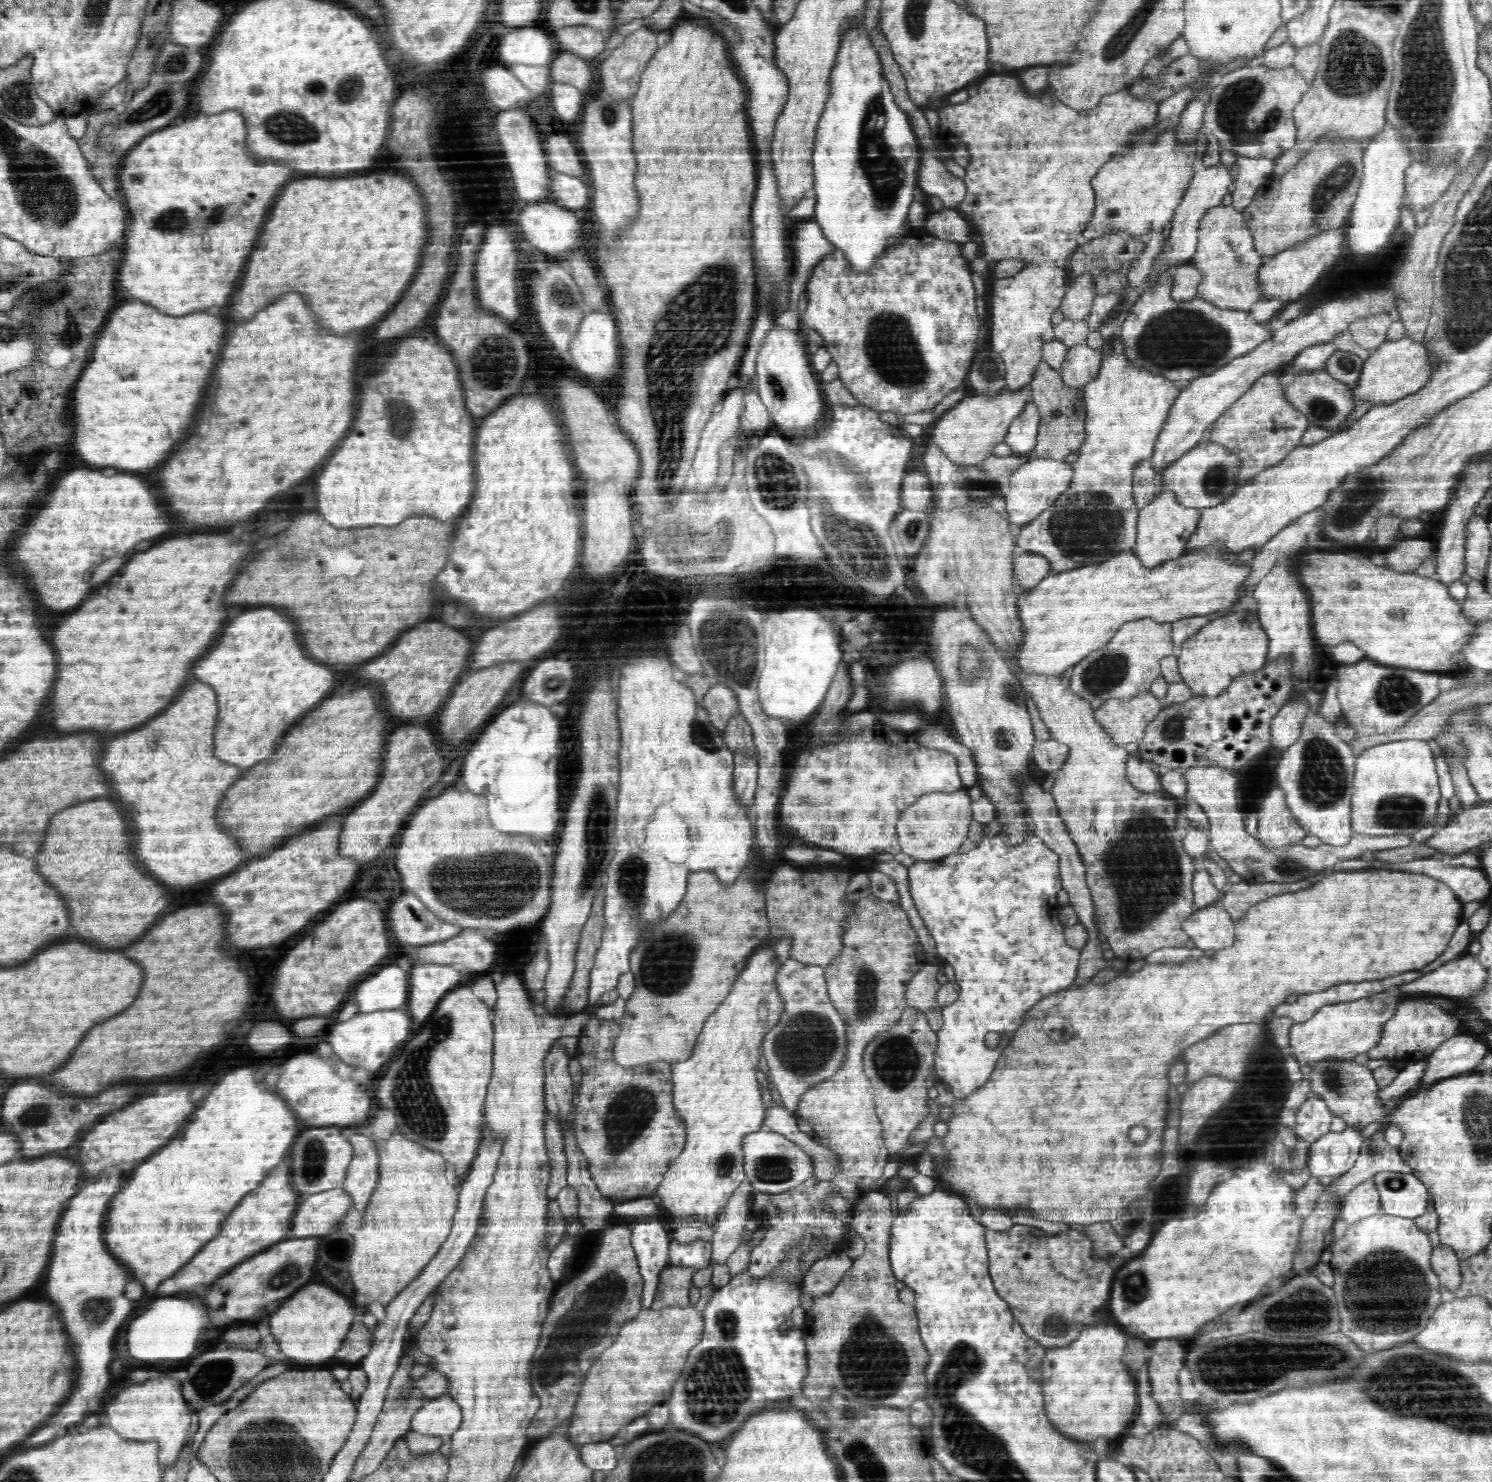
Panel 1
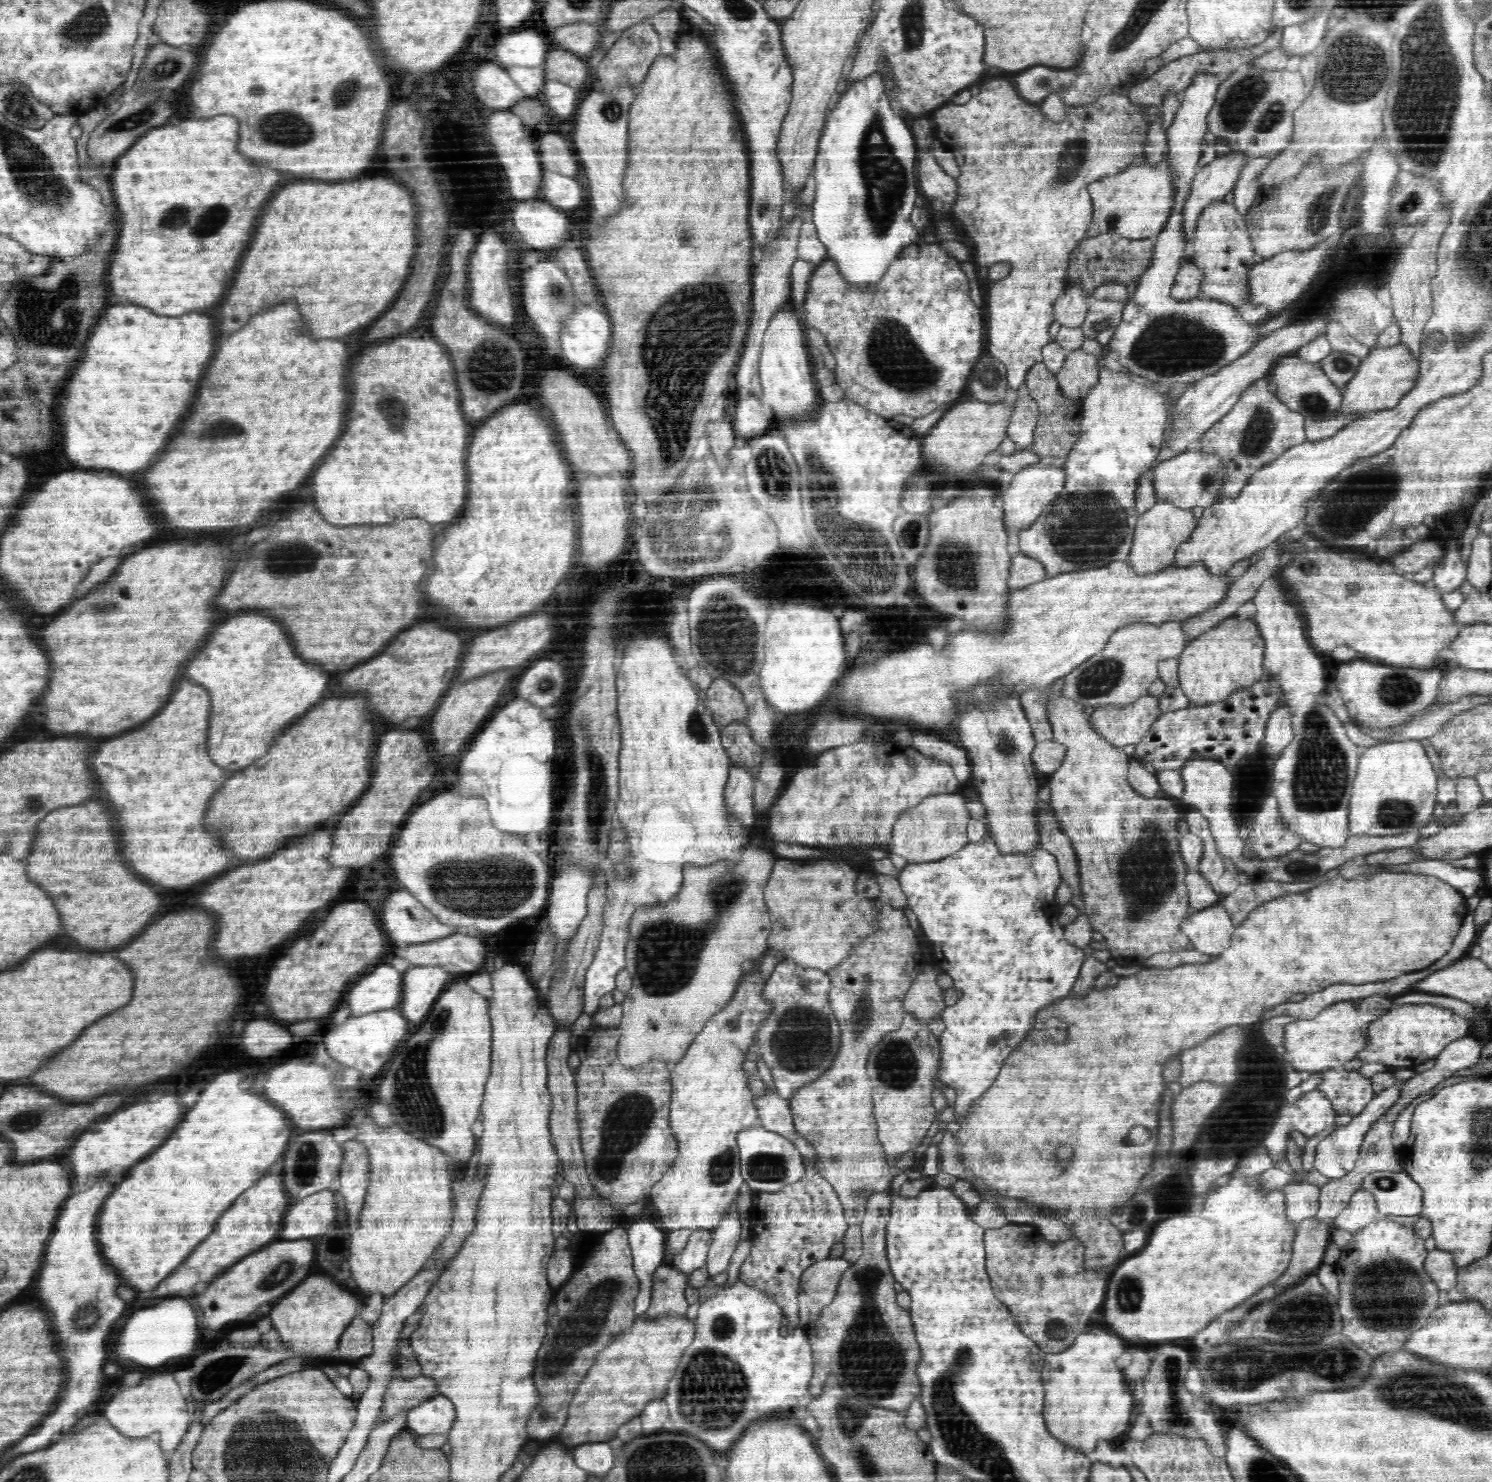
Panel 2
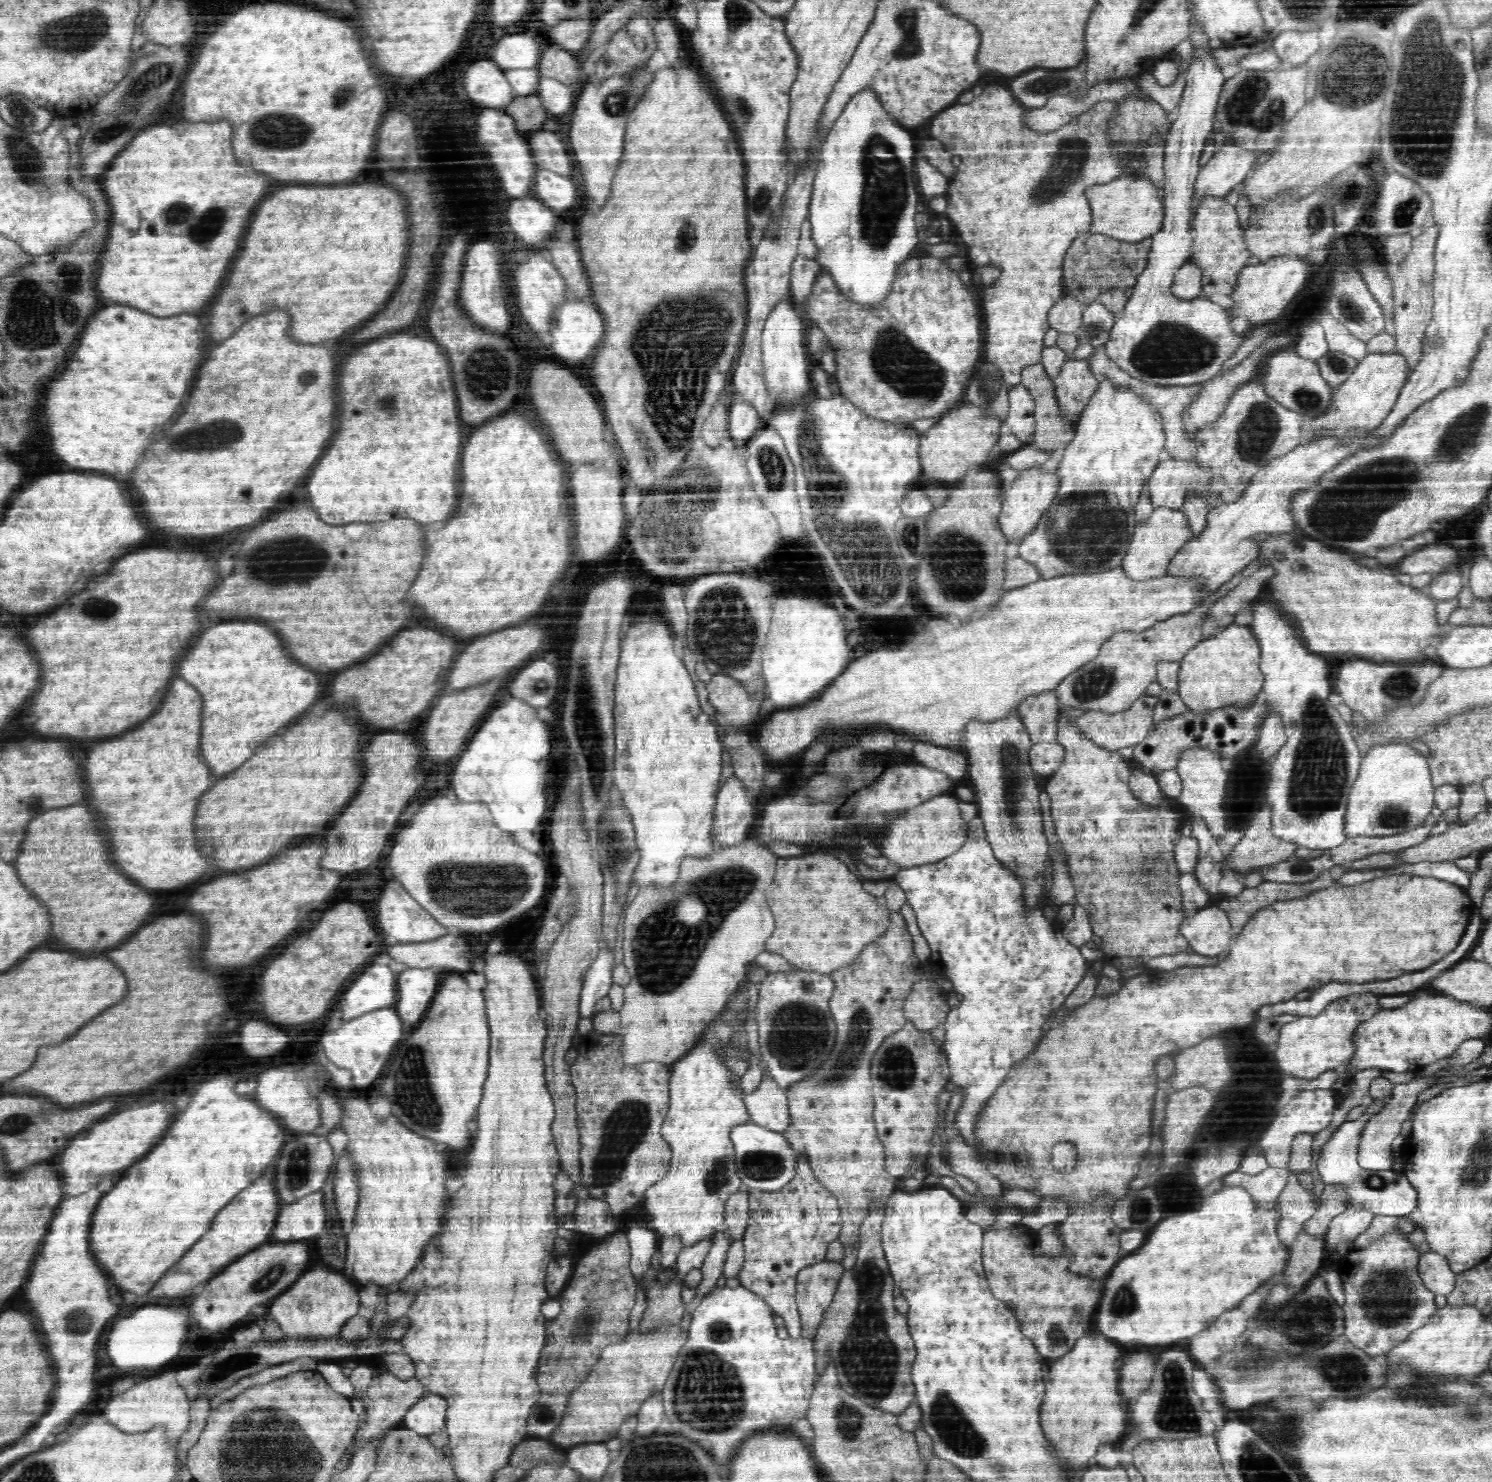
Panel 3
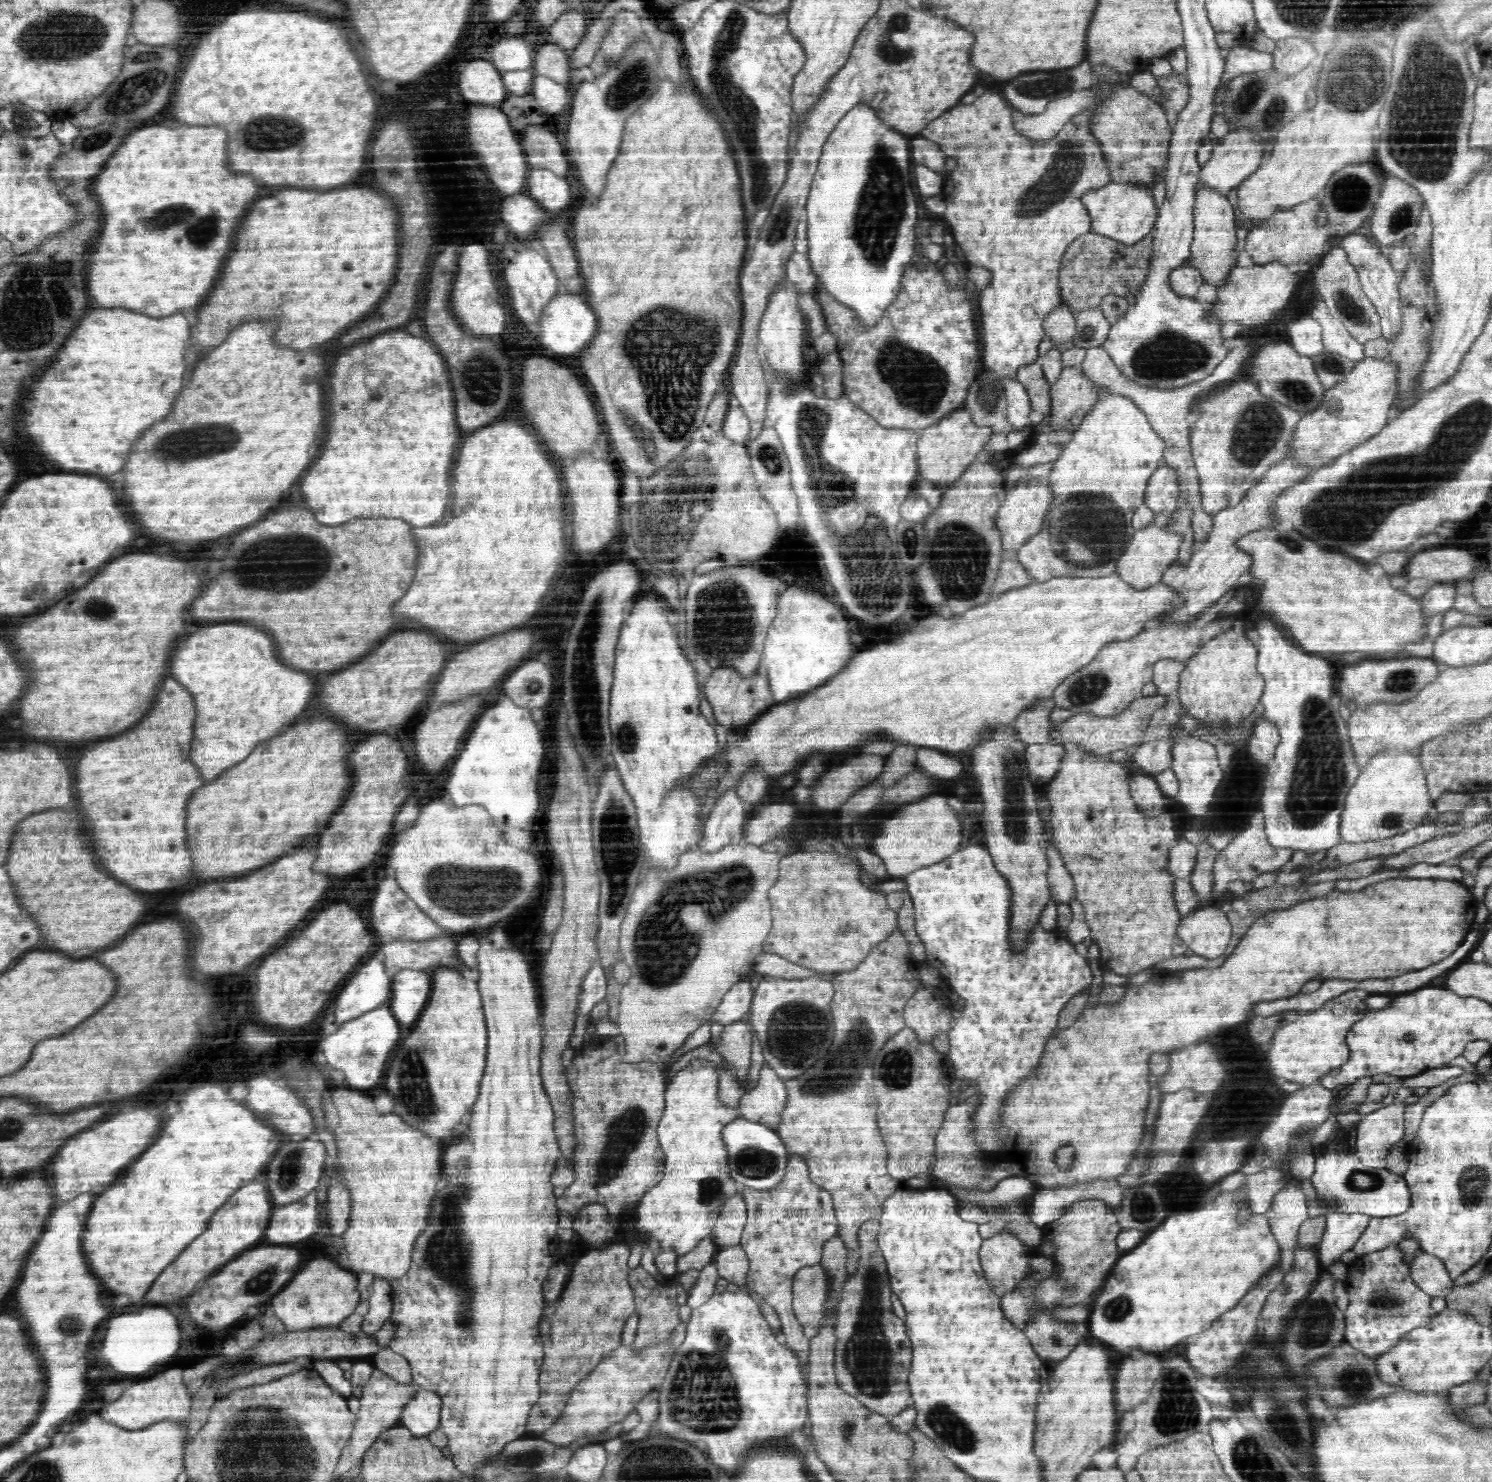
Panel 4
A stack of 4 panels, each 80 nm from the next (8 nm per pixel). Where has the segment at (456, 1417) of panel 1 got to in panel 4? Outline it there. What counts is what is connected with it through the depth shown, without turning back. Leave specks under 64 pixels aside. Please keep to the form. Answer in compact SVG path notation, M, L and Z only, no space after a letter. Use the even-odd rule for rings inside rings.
M420 1390L409 1403L402 1412L400 1425L409 1428L414 1436L427 1436L441 1426L441 1395Z

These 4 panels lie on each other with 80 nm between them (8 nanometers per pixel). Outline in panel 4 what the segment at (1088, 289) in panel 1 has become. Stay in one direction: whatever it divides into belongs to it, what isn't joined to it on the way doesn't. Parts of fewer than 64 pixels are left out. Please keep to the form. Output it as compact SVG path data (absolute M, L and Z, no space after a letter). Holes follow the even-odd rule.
M1058 304L1045 316L1043 325L1046 335L1051 337L1054 343L1071 340L1077 331L1078 312L1071 304Z

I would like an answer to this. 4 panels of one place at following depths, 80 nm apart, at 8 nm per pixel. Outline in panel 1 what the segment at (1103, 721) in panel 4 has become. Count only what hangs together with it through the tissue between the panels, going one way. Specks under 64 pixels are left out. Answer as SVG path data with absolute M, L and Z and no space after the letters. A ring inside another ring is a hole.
M1151 690L1138 692L1130 698L1110 698L1100 708L1095 710L1095 716L1110 733L1117 745L1129 742L1140 742L1148 723L1166 706L1164 700L1158 698Z

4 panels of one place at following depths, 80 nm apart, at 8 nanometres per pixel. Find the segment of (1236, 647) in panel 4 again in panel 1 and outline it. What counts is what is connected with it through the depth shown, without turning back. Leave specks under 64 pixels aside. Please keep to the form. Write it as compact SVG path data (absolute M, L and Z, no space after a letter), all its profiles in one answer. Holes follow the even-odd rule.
M1259 609L1233 610L1225 616L1213 615L1204 626L1189 633L1180 646L1177 663L1183 680L1193 688L1195 695L1216 696L1232 676L1260 669L1268 657L1270 643L1270 636L1259 619Z

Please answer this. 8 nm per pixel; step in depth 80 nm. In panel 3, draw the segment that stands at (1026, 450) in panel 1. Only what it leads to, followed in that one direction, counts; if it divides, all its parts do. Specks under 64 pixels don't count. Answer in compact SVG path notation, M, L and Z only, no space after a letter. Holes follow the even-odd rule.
M1024 386L1011 387L1007 416L1005 422L1010 427L1012 436L1016 437L1022 446L1029 446L1036 429L1036 402Z

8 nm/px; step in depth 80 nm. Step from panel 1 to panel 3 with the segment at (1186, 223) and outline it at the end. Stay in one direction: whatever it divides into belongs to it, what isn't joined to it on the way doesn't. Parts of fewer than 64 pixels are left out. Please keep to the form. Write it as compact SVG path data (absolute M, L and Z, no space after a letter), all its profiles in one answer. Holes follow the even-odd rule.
M1227 140L1224 146L1202 165L1194 184L1188 226L1193 223L1196 211L1204 199L1224 199L1244 182L1251 174L1256 155L1258 154L1252 154Z

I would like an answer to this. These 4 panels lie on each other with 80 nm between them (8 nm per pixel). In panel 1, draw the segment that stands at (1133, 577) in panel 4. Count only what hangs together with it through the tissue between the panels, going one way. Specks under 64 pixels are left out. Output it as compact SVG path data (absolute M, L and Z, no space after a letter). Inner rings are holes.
M1164 486L1148 504L1139 508L1139 527L1135 549L1139 553L1140 560L1148 568L1152 568L1153 565L1158 565L1164 560L1170 560L1183 554L1198 530L1200 518L1201 509L1180 504L1176 493Z

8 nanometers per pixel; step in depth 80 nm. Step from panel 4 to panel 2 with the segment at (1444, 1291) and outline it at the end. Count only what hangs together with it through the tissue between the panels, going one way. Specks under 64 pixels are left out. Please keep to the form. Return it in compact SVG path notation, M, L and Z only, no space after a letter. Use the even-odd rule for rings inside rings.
M1436 1249L1428 1253L1425 1269L1442 1291L1452 1291L1458 1282L1455 1256L1449 1250Z

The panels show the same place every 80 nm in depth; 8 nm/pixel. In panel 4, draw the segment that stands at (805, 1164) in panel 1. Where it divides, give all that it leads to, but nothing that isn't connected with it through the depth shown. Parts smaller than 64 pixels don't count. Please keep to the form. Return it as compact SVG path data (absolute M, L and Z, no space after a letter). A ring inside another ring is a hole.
M743 1118L733 1120L723 1132L729 1152L731 1175L734 1180L757 1191L772 1191L787 1175L791 1155L782 1136L775 1130Z

